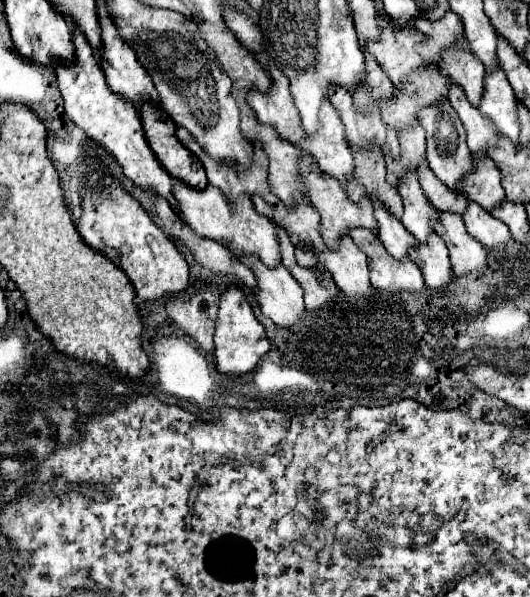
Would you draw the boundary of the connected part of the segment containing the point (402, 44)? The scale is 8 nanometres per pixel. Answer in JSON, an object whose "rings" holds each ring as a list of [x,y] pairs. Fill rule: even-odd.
{"rings":[[[385,17],[385,23],[379,27],[379,39],[369,41],[367,49],[399,87],[409,71],[425,65],[421,55],[415,51],[415,45],[421,41],[423,33],[415,27],[399,27],[393,19]]]}

